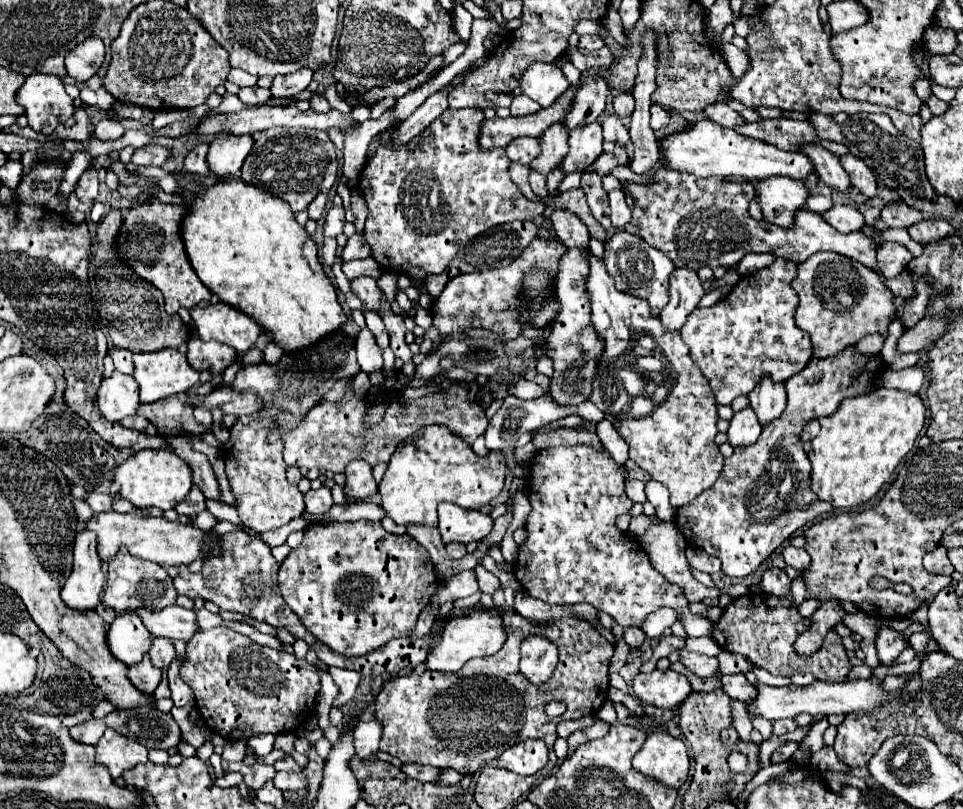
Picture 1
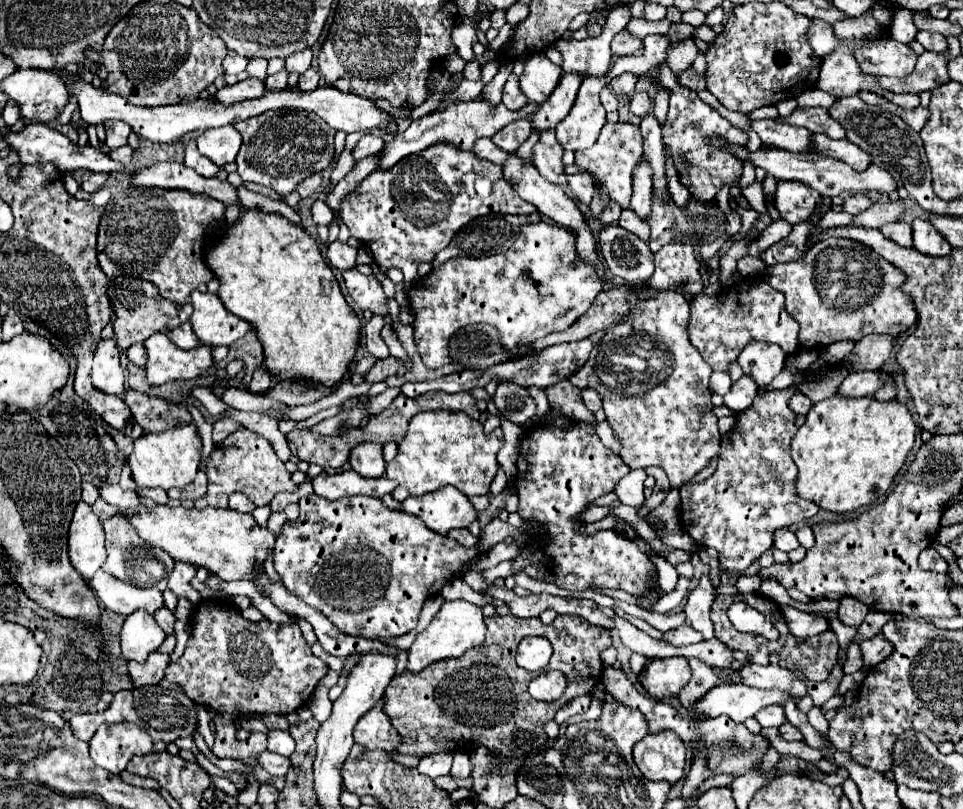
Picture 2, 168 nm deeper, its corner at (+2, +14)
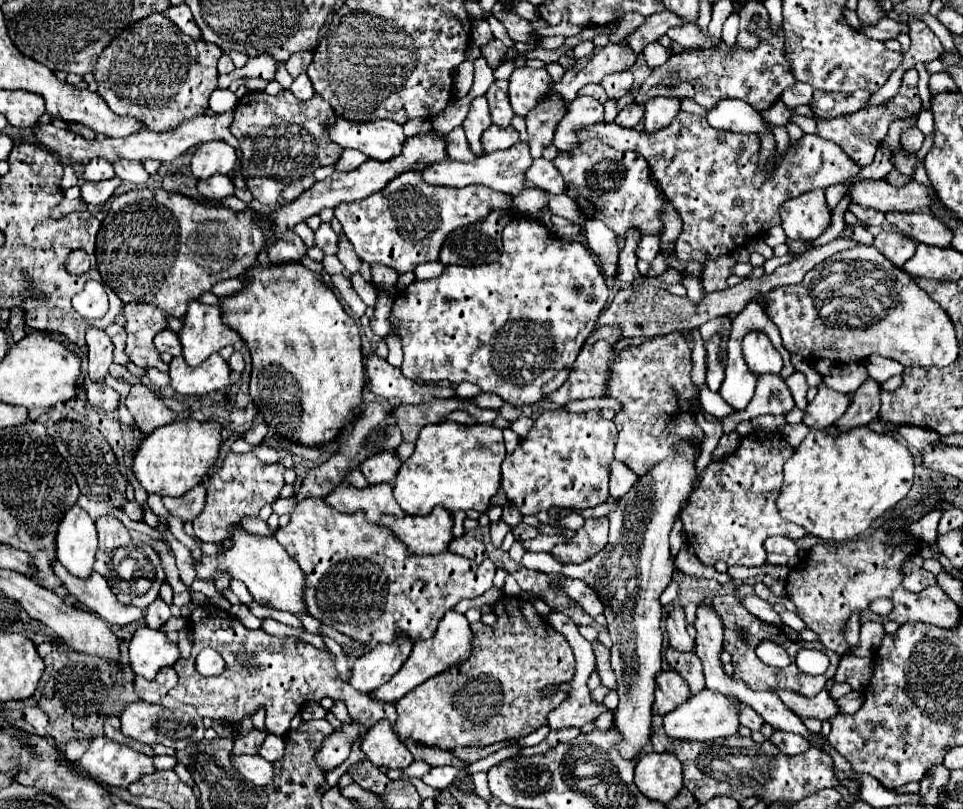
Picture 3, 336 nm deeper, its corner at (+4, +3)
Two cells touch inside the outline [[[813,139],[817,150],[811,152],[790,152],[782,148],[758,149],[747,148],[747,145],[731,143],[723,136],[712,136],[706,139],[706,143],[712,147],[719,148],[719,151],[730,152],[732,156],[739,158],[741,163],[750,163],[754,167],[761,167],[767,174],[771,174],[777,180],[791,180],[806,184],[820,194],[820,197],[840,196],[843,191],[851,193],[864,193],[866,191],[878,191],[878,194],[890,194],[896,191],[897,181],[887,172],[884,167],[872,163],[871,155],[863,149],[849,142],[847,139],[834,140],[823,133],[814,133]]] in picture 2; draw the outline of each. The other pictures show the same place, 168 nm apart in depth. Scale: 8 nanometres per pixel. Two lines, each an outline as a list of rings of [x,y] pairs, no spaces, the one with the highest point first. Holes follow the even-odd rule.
[[[814,133],[813,139],[817,145],[816,154],[841,160],[858,171],[867,170],[872,164],[871,155],[847,139],[834,140],[823,133]]]
[[[712,136],[706,139],[706,143],[712,147],[719,148],[719,151],[730,152],[732,156],[739,158],[741,163],[750,163],[754,167],[761,167],[767,174],[771,174],[777,180],[791,180],[806,184],[807,187],[813,188],[820,194],[820,197],[840,196],[843,191],[851,191],[851,193],[864,193],[866,191],[878,191],[878,194],[890,194],[896,191],[897,181],[887,172],[884,167],[869,165],[867,170],[858,171],[841,160],[830,158],[829,156],[821,156],[814,151],[811,152],[790,152],[782,150],[782,148],[765,148],[760,146],[758,149],[747,148],[747,145],[739,145],[731,143],[723,138],[723,136]]]

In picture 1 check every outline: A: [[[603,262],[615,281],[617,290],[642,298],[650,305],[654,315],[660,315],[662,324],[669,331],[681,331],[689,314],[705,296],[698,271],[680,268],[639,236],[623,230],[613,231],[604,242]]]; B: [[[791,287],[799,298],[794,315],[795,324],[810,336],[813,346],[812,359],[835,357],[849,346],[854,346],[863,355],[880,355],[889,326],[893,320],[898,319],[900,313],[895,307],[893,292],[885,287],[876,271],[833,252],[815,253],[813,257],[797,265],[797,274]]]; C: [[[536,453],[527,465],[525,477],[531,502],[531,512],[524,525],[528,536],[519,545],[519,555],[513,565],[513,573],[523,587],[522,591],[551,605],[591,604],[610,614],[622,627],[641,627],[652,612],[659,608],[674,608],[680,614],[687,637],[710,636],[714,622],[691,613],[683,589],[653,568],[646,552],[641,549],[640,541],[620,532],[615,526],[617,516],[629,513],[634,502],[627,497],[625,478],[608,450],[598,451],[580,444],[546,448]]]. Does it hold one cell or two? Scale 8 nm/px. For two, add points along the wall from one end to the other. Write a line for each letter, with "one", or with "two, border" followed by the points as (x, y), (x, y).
A: two, border (675, 266), (668, 277), (668, 299), (660, 310), (660, 314)
B: two, border (884, 340), (879, 334), (870, 333), (861, 337), (854, 345)
C: one

